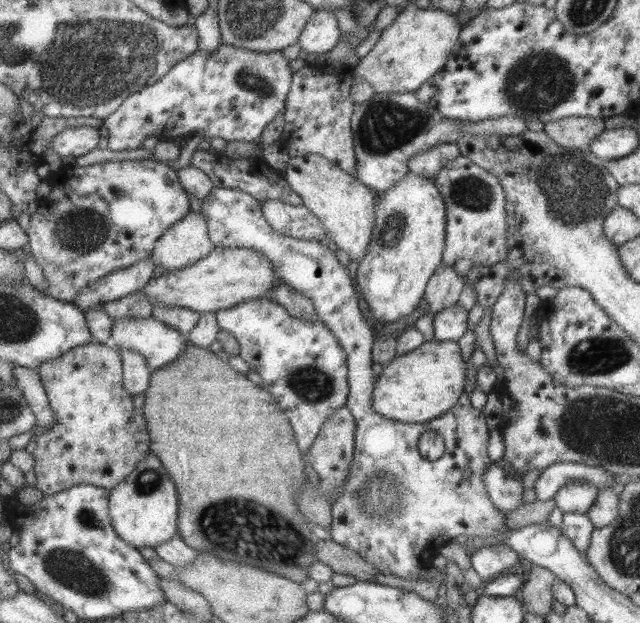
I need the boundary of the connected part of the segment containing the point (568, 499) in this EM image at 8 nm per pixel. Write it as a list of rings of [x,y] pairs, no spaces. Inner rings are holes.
[[[568,479],[552,495],[555,508],[562,512],[585,514],[596,496],[597,486],[582,479]]]

